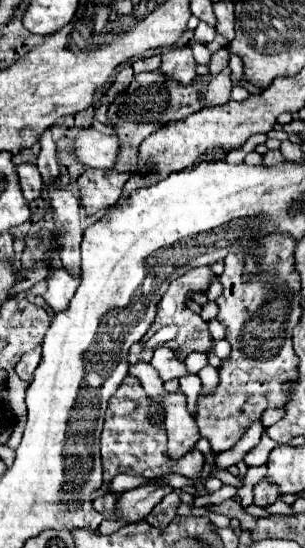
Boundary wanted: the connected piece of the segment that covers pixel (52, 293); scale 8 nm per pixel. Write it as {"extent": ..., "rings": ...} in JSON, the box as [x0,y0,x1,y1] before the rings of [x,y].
{"extent":[43,266,81,312],"rings":[[[65,266],[53,270],[53,274],[47,278],[47,292],[43,294],[45,302],[53,312],[61,312],[67,308],[79,286],[79,278],[81,274],[71,274]]]}

